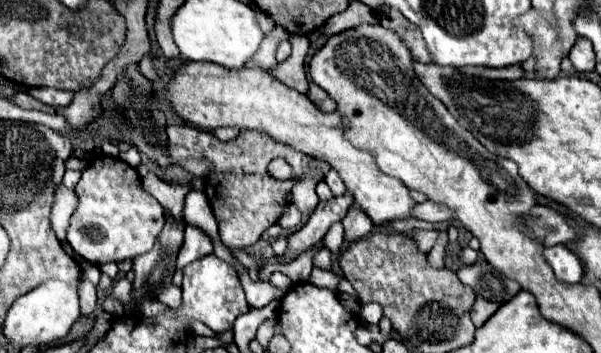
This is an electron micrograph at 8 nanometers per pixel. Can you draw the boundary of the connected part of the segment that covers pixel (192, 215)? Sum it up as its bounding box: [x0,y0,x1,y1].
[184,190,234,262]

